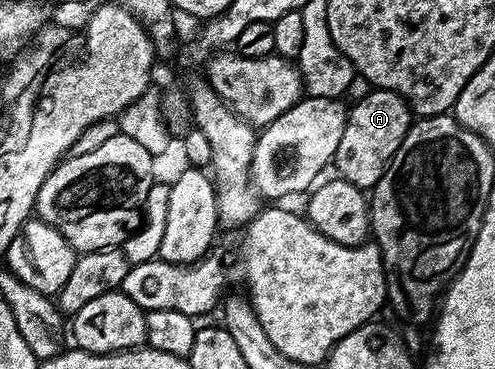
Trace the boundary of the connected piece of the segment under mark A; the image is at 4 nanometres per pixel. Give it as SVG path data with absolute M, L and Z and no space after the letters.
M372 88L371 93L367 93L355 105L351 105L348 110L345 130L341 135L341 140L337 145L335 152L334 168L337 167L338 176L347 182L353 183L357 188L370 191L381 179L381 175L385 171L385 167L393 159L393 155L397 151L397 147L401 147L401 143L405 139L405 135L410 131L413 124L413 114L411 106L399 96L398 93L389 91L388 89Z

